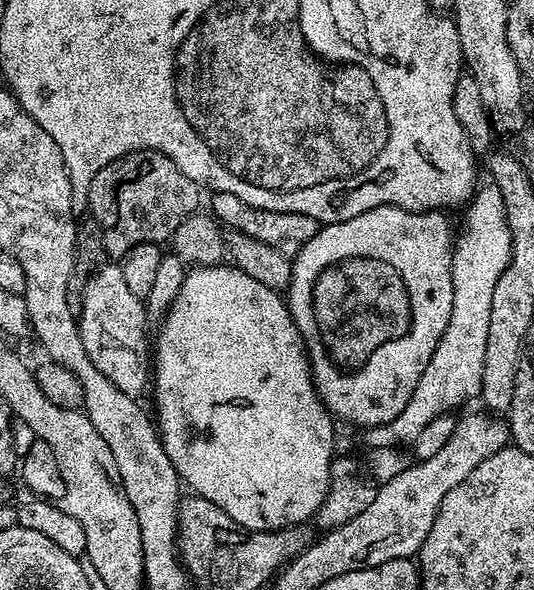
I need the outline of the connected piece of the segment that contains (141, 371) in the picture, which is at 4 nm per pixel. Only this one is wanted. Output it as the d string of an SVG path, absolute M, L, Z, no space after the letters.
M103 264L92 274L83 290L83 307L77 311L77 321L81 344L85 344L89 360L93 360L93 364L97 364L101 373L115 387L121 388L125 396L142 399L153 378L153 362L150 357L147 359L149 323L144 303L129 292L121 276L121 265Z

